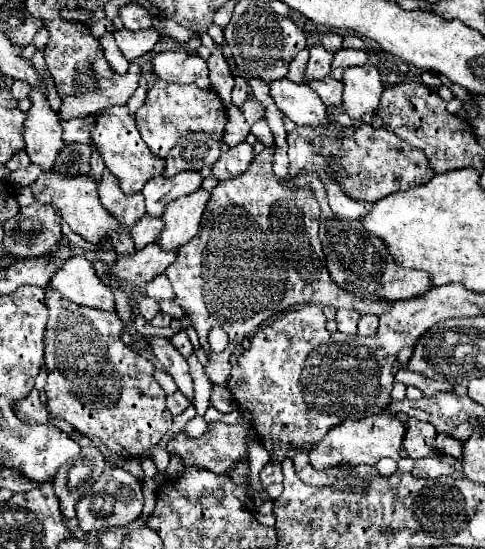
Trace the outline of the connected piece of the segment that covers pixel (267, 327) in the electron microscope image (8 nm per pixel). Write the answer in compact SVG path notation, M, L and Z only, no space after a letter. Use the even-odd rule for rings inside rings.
M266 147L254 157L244 175L220 181L218 187L212 189L200 227L202 233L178 249L176 263L164 273L174 287L178 305L186 309L200 337L200 345L208 353L204 371L208 379L220 387L226 387L232 369L228 359L234 347L264 321L262 329L252 337L252 343L258 339L272 341L272 329L280 329L280 321L288 321L286 309L292 305L316 303L378 317L392 307L390 301L376 295L356 299L334 283L318 239L320 205L308 187L298 191L282 187L272 171L272 157L274 147ZM214 325L220 325L230 339L228 347L216 353L216 357L210 355L208 345L208 331Z

